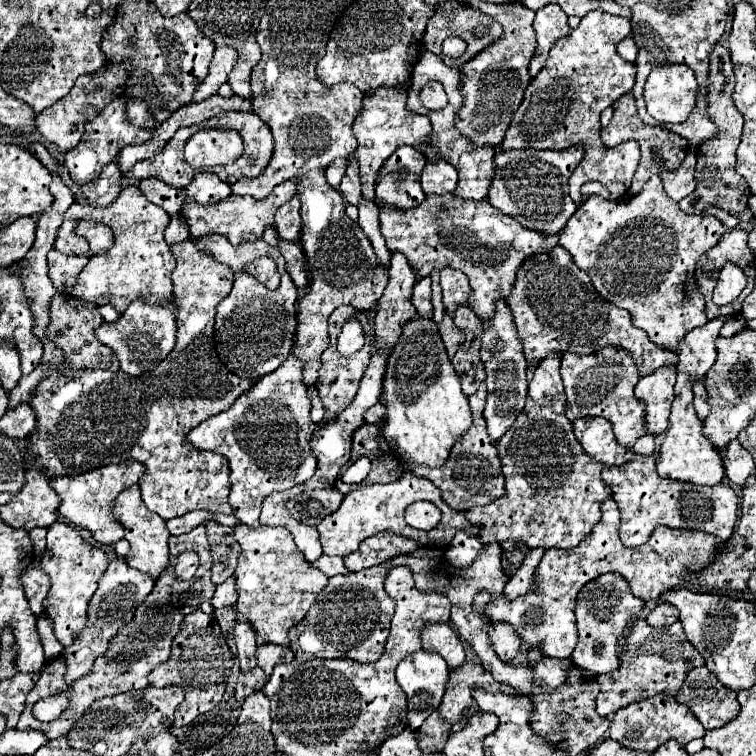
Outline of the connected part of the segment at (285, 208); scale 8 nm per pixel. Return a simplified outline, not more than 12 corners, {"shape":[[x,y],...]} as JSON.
{"shape":[[299,195],[275,213],[281,239],[297,241],[301,235]]}

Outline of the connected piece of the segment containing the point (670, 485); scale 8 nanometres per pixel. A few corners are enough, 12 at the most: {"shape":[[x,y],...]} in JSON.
{"shape":[[651,455],[605,467],[637,547],[657,525],[729,539],[737,495],[663,479]]}

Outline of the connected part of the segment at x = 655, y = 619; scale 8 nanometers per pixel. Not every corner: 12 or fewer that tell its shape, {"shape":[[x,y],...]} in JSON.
{"shape":[[671,603],[657,605],[649,615],[651,627],[671,625],[679,619]]}

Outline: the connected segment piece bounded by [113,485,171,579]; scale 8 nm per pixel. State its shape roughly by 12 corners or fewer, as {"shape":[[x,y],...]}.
{"shape":[[139,485],[121,491],[113,515],[131,543],[127,563],[157,579],[171,533]]}

